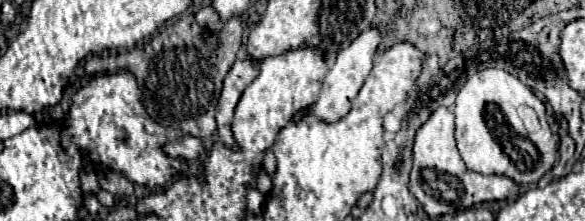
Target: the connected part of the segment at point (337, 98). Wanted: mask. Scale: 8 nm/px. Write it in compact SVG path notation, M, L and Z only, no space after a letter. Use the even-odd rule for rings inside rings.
M371 26L367 32L359 34L349 48L345 48L343 52L337 54L337 60L335 60L333 68L327 72L325 82L323 82L323 86L321 86L319 100L317 100L317 102L313 104L313 108L311 108L315 118L333 124L333 122L341 120L341 118L351 110L351 102L357 98L357 94L359 94L359 90L361 90L365 78L367 78L369 72L371 72L371 64L373 64L373 56L375 56L375 52L377 52L379 40L381 40L379 30L377 30L375 26Z

